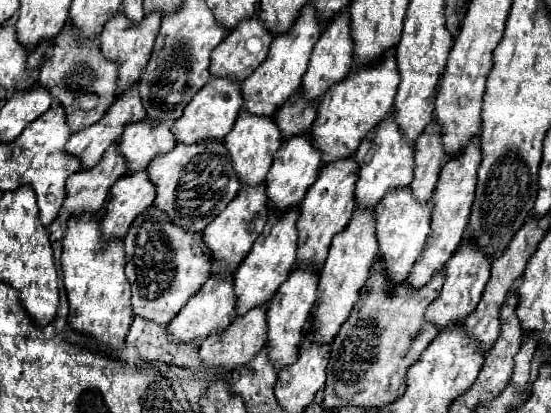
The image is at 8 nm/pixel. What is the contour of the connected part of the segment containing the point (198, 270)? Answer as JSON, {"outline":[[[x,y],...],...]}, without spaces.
{"outline":[[[153,206],[147,208],[143,216],[135,218],[123,244],[127,260],[125,276],[133,292],[133,314],[167,326],[209,278],[207,268],[211,268],[211,260],[207,262],[207,248],[203,248],[201,234],[175,228],[175,224],[171,224],[171,220]]]}

